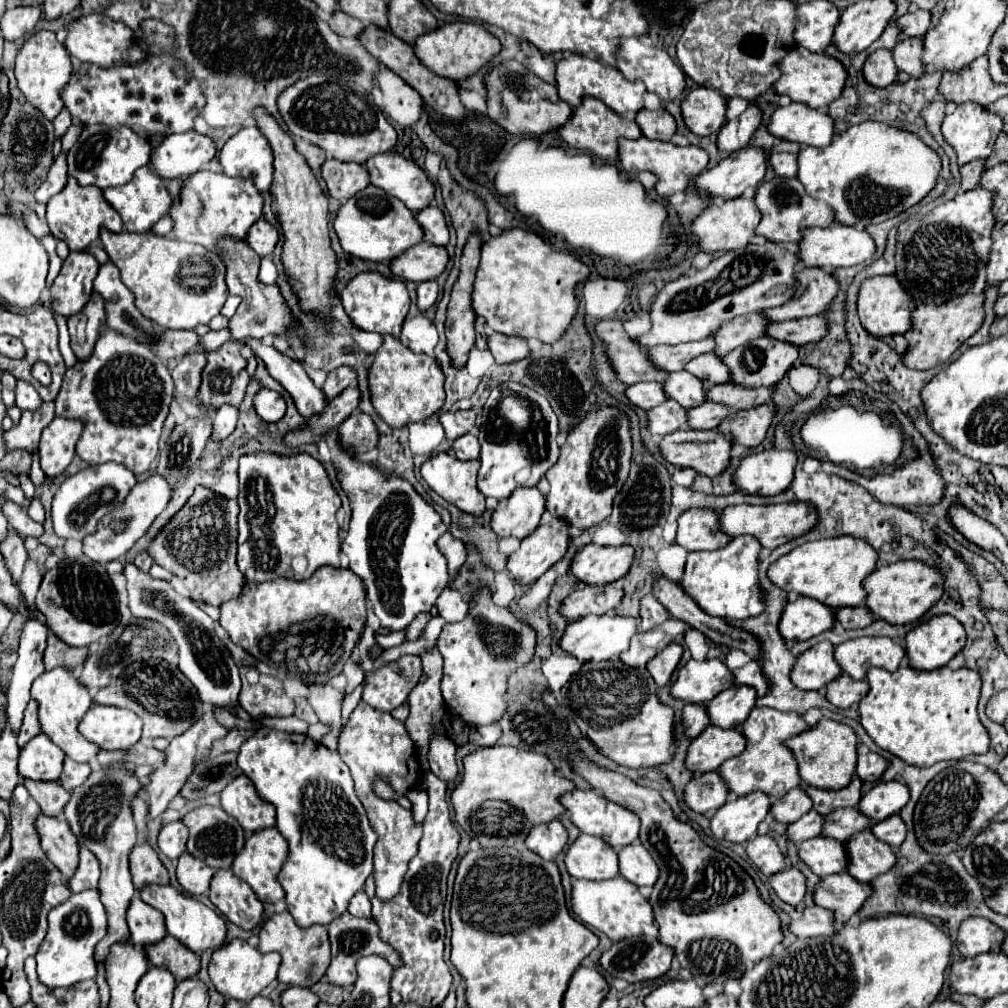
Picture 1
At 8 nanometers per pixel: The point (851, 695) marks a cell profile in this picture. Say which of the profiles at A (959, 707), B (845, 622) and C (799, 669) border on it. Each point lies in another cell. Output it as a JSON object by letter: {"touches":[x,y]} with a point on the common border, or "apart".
{"A":{"touches":[867,691]},"B":"apart","C":{"touches":[831,680]}}

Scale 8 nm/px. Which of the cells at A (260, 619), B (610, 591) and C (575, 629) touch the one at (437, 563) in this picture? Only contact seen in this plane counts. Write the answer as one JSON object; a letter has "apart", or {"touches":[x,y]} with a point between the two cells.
{"A":{"touches":[359,579]},"B":"apart","C":"apart"}

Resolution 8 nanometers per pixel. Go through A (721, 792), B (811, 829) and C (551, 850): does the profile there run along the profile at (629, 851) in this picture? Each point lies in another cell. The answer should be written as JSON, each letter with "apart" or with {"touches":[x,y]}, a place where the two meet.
{"A":"apart","B":"apart","C":"apart"}

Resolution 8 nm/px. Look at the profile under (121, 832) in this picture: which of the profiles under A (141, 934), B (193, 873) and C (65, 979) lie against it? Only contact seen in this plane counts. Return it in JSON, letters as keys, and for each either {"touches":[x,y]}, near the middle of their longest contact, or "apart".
{"A":{"touches":[125,917]},"B":"apart","C":{"touches":[106,924]}}

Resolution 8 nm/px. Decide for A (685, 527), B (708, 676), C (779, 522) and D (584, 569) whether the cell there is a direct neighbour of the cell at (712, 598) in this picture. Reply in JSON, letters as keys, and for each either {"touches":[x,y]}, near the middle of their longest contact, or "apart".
{"A":{"touches":[711,549]},"B":"apart","C":{"touches":[754,539]},"D":"apart"}

